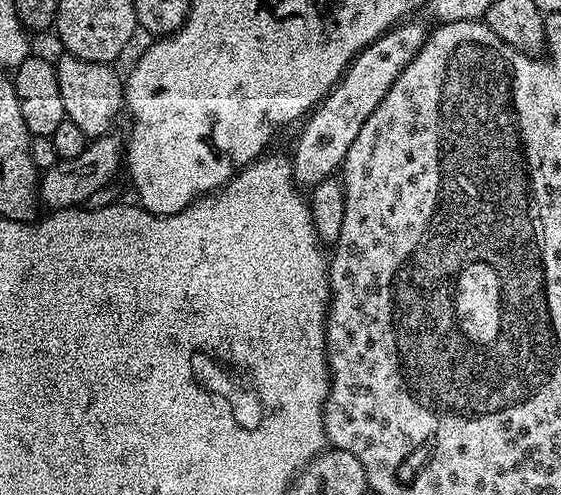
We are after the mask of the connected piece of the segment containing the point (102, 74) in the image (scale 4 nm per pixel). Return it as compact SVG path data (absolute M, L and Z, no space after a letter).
M68 52L62 55L61 59L56 59L55 65L66 119L77 125L85 133L86 139L101 138L114 129L117 117L123 114L125 88L122 75L117 75L112 65L76 58Z

